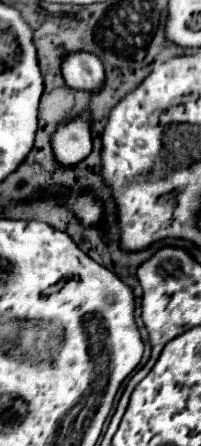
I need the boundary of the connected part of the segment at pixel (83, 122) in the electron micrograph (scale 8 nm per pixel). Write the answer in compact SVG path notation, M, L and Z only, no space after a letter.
M81 116L63 128L57 128L53 134L53 152L63 166L71 166L73 162L81 162L91 152L91 136L89 136L89 116Z

